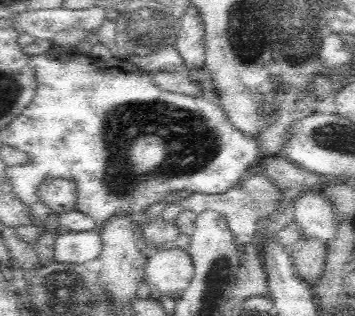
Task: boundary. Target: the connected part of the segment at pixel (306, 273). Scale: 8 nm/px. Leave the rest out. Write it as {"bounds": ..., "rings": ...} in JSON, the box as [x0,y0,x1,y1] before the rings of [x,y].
{"bounds":[290,237,326,283],"rings":[[[301,237],[290,247],[295,274],[305,283],[316,283],[326,263],[325,243],[316,238]]]}

